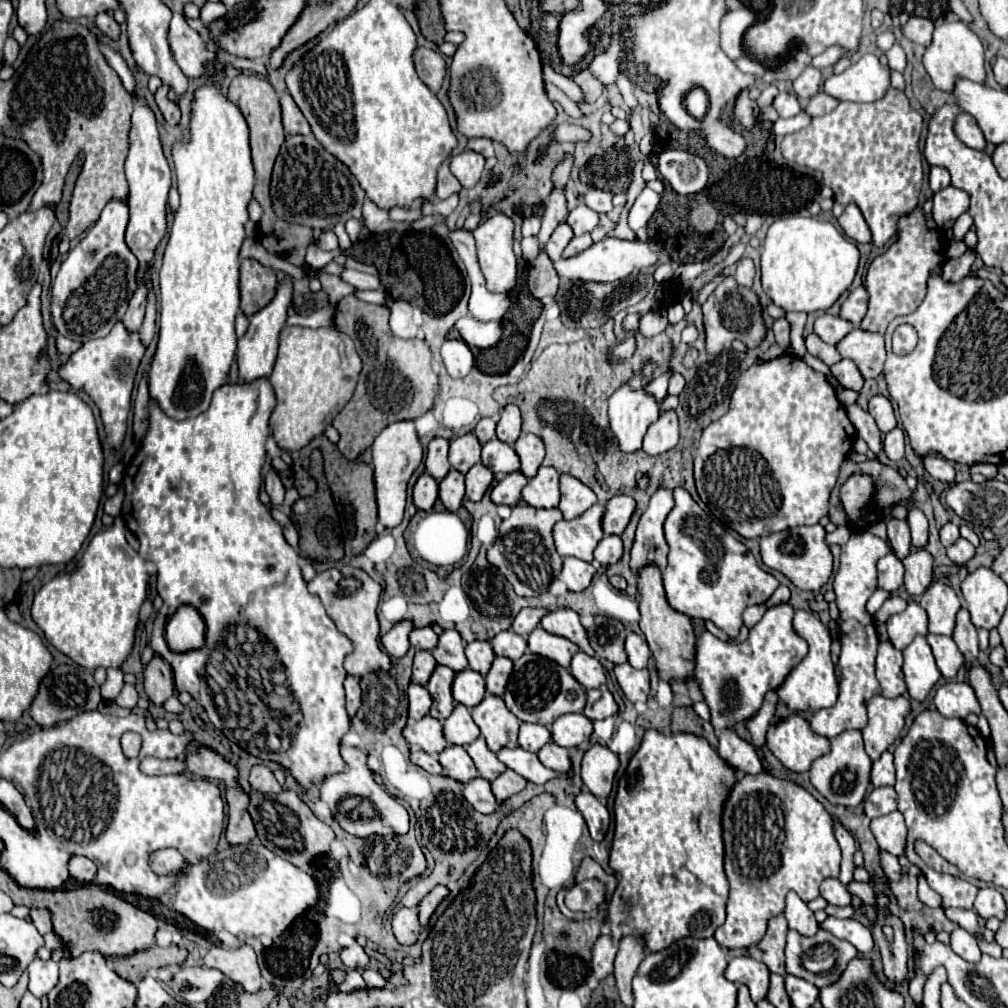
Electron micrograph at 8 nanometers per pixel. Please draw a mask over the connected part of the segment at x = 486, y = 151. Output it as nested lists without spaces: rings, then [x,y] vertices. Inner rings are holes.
[[[485,137],[469,139],[469,143],[467,143],[467,149],[471,149],[471,151],[477,151],[477,153],[481,153],[483,157],[493,157],[493,155],[495,155],[495,153],[493,153],[493,143],[491,143],[491,139],[485,139]]]

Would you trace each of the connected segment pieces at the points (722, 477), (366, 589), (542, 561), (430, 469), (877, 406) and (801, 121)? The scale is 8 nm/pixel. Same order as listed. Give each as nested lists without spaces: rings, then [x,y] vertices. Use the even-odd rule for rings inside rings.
[[[785,353],[761,365],[751,365],[735,385],[729,411],[701,435],[695,455],[699,497],[725,527],[747,539],[765,537],[797,525],[815,525],[827,515],[829,495],[855,439],[855,427],[839,403],[835,389],[823,373],[815,373],[801,357]]]
[[[351,565],[333,567],[323,573],[317,573],[309,581],[309,591],[319,595],[327,613],[335,621],[341,633],[345,633],[351,643],[353,651],[345,657],[345,671],[355,677],[363,677],[377,669],[389,669],[391,661],[389,655],[379,649],[379,621],[377,621],[377,603],[381,597],[381,585],[373,581],[363,569],[355,569]]]
[[[515,505],[511,517],[499,527],[499,539],[487,551],[487,559],[495,565],[507,581],[513,585],[515,593],[521,597],[535,597],[547,591],[553,577],[561,573],[563,559],[555,551],[551,529],[561,519],[559,509],[535,509],[529,505]]]
[[[435,437],[427,447],[425,467],[427,467],[427,473],[435,481],[441,481],[451,471],[451,463],[447,459],[447,449],[449,449],[449,441],[443,437]]]
[[[883,395],[871,397],[871,401],[869,401],[869,413],[871,413],[871,417],[877,423],[877,427],[883,433],[887,433],[887,431],[891,431],[891,429],[897,427],[895,411],[893,411],[893,405],[891,405],[891,401],[887,397],[883,397]]]
[[[801,111],[797,117],[779,119],[779,121],[773,125],[773,133],[775,133],[775,135],[789,135],[789,133],[795,133],[795,131],[807,127],[809,123],[811,123],[811,117],[807,117],[807,113]]]

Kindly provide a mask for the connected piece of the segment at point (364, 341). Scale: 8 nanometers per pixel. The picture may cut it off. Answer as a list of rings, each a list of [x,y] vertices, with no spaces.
[[[343,297],[337,303],[335,327],[355,341],[357,353],[363,359],[363,371],[359,375],[355,395],[333,419],[333,425],[341,433],[337,443],[339,451],[347,459],[355,461],[373,443],[381,429],[385,429],[385,425],[403,419],[417,419],[433,407],[437,397],[437,373],[431,369],[431,349],[423,339],[401,339],[391,333],[387,305]]]

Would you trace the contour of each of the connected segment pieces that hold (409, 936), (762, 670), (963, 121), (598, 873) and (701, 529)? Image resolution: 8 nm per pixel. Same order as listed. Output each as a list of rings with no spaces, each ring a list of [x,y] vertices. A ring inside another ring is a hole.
[[[401,907],[393,913],[393,935],[401,945],[413,945],[417,941],[417,935],[421,931],[421,925],[417,921],[417,911]]]
[[[781,603],[765,611],[761,621],[749,629],[749,637],[743,643],[725,643],[709,631],[703,631],[695,643],[693,677],[709,705],[711,725],[719,739],[717,751],[729,765],[745,773],[761,773],[763,767],[757,749],[741,739],[735,727],[751,719],[759,711],[767,691],[779,689],[789,671],[807,655],[807,641],[795,633],[793,615],[795,609],[789,603]]]
[[[961,113],[961,115],[957,117],[957,121],[955,121],[955,133],[957,133],[957,137],[959,137],[967,147],[971,147],[971,149],[983,151],[985,145],[987,145],[985,137],[983,137],[983,131],[979,129],[977,121],[975,121],[969,113]]]
[[[585,857],[583,859],[583,863],[581,863],[579,871],[577,871],[577,877],[575,877],[575,881],[585,881],[585,879],[599,879],[599,881],[603,881],[607,885],[607,893],[609,895],[617,887],[617,879],[613,875],[605,873],[603,867],[595,859],[591,859],[591,857]]]
[[[683,487],[675,489],[675,507],[671,509],[665,521],[665,539],[669,543],[669,563],[663,571],[663,585],[669,605],[679,613],[685,613],[687,617],[711,619],[717,627],[721,627],[731,637],[739,635],[739,629],[743,625],[741,619],[743,609],[749,605],[765,603],[779,587],[779,581],[757,565],[753,553],[731,533],[727,533],[727,529],[717,519],[707,515]]]

